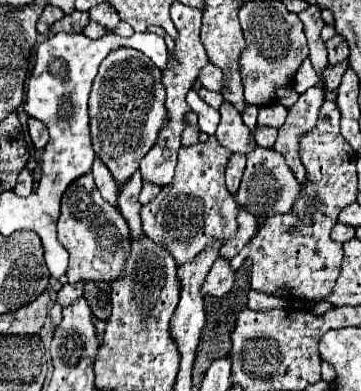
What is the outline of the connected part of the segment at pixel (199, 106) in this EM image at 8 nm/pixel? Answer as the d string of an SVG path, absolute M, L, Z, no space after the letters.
M194 89L188 91L186 103L188 103L190 109L198 115L200 131L206 133L206 135L214 135L214 133L216 133L216 127L218 127L218 123L220 123L220 111L218 111L218 109L212 109L208 103L204 103L202 97L200 97Z

